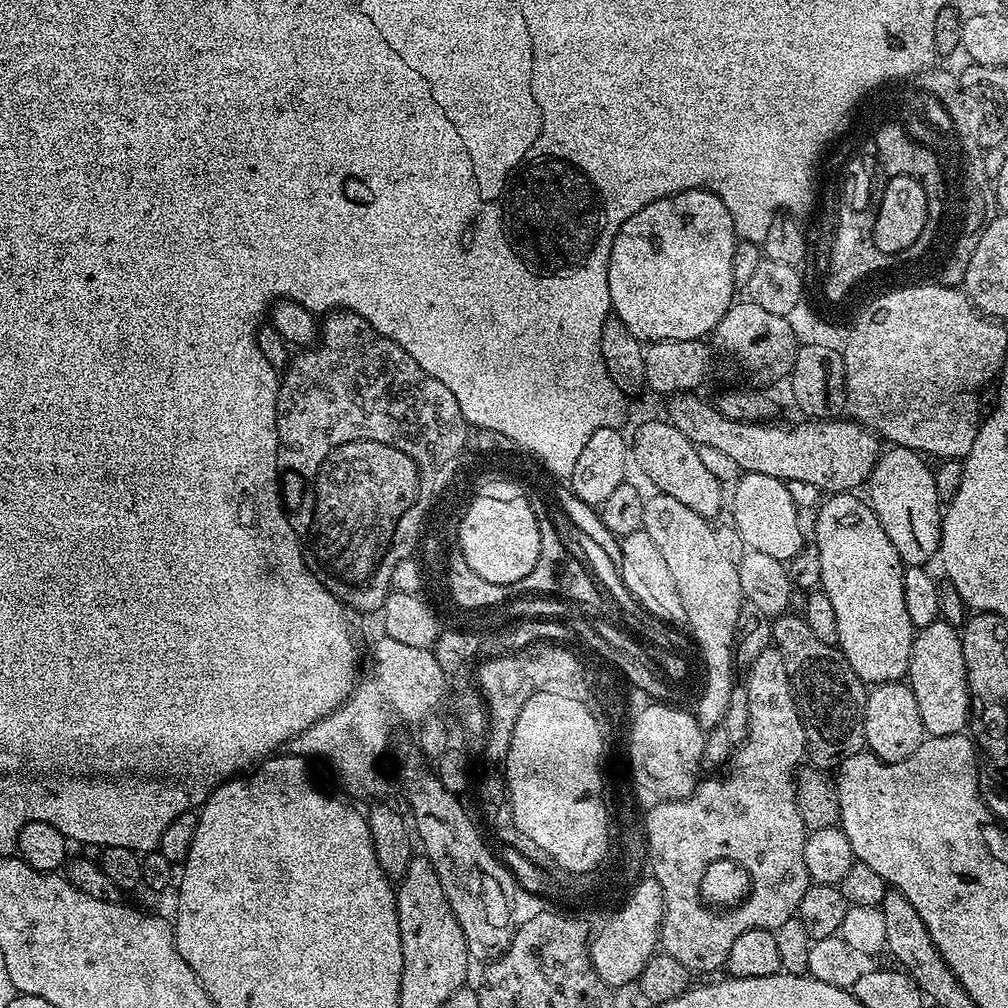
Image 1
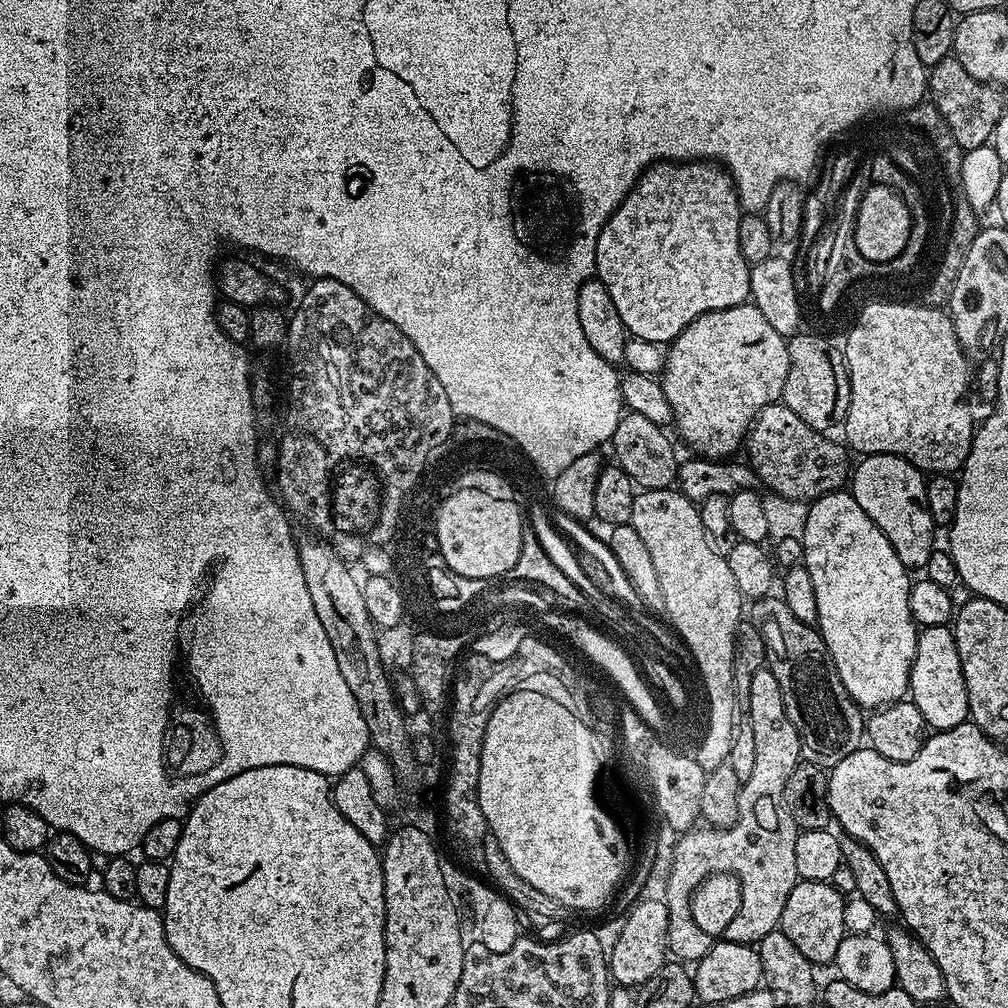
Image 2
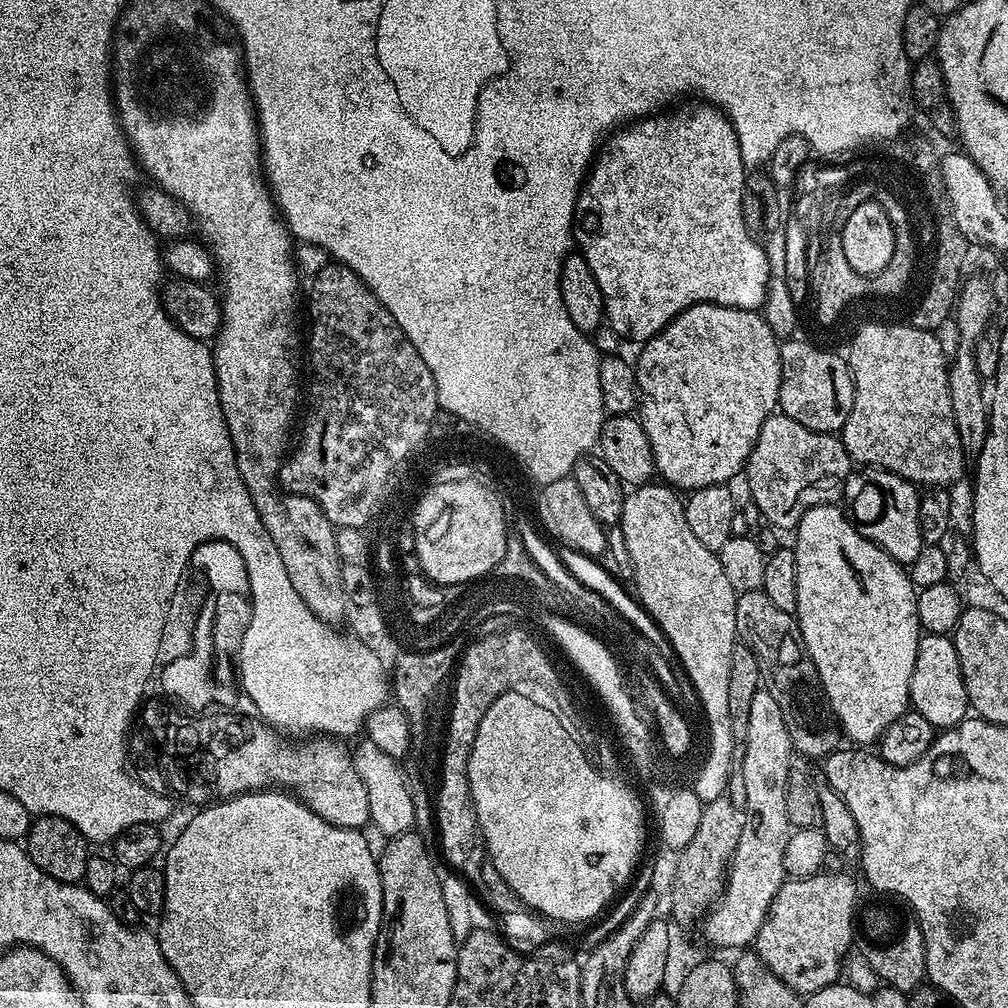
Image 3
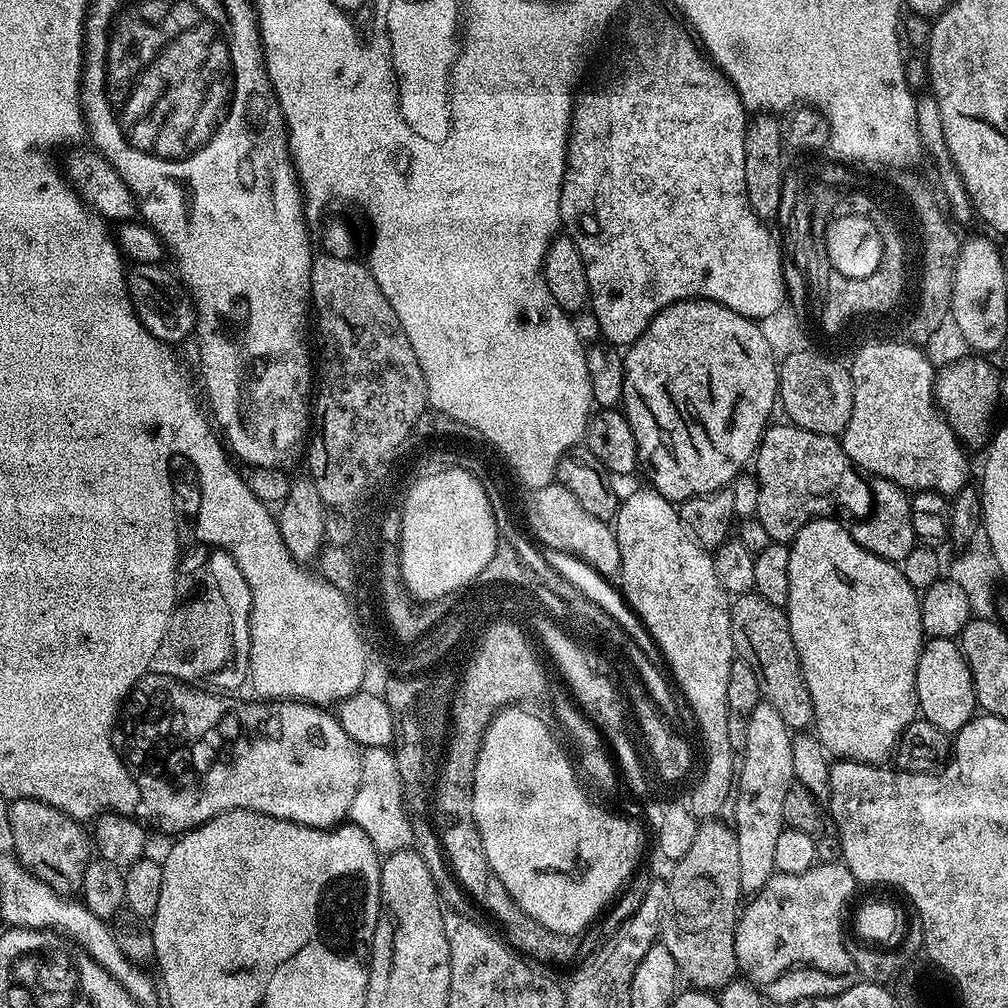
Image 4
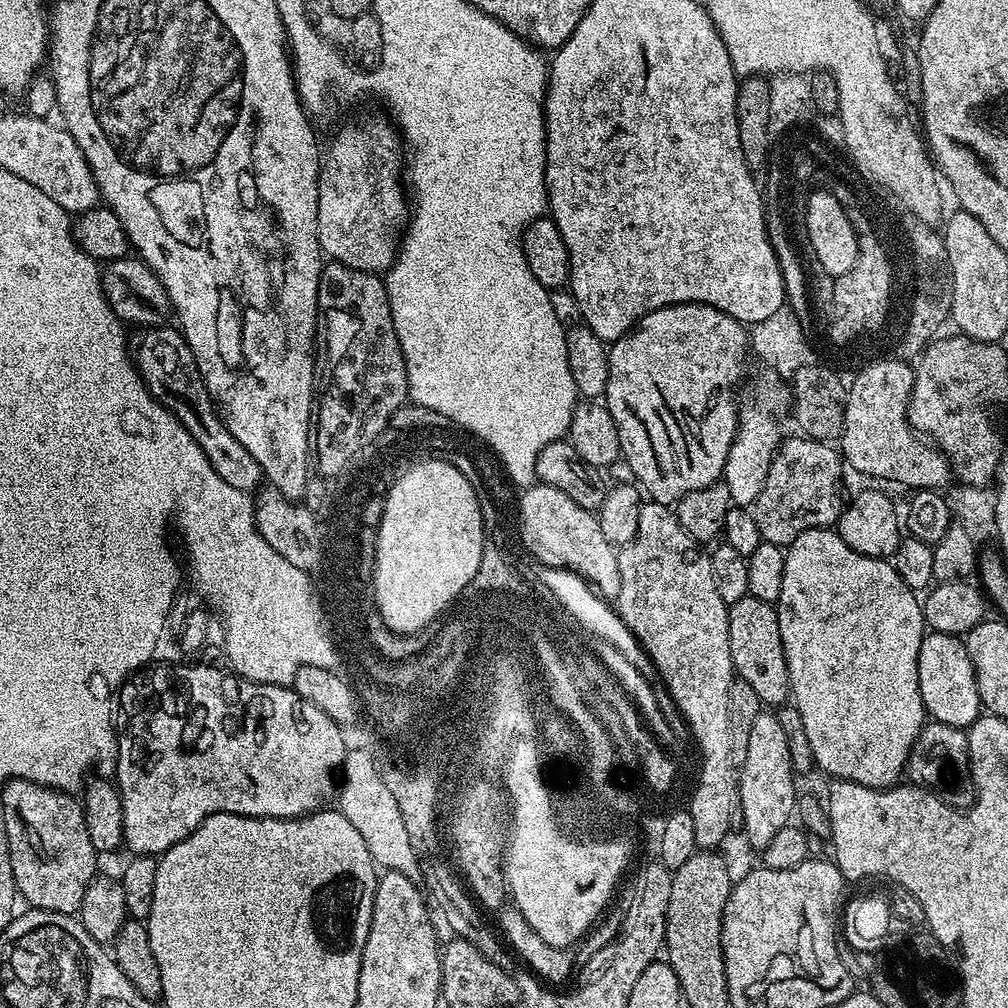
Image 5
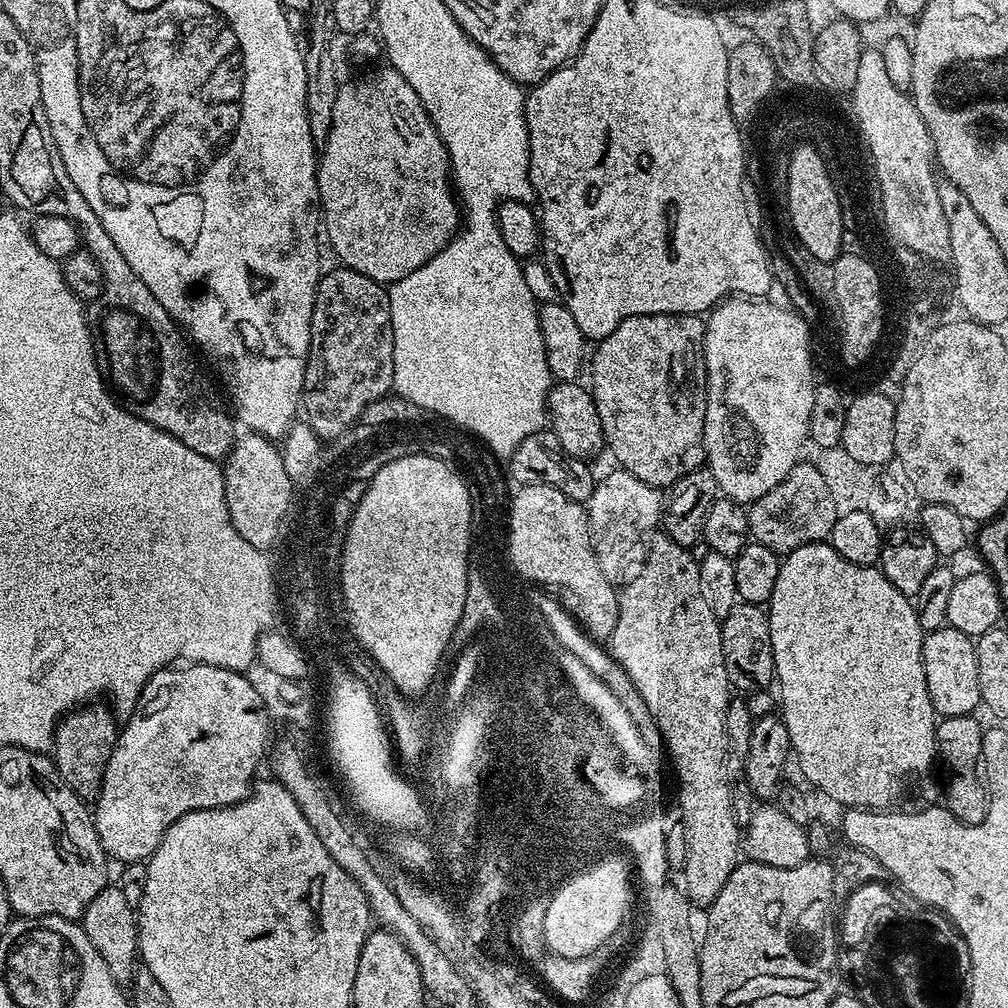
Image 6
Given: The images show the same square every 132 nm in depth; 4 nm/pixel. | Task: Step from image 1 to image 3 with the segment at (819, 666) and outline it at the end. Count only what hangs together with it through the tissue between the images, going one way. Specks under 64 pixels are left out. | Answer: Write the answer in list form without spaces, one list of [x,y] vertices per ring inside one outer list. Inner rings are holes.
[[[762,590],[741,592],[736,598],[736,634],[750,650],[754,650],[754,658],[758,658],[763,687],[782,709],[782,718],[786,718],[786,730],[792,739],[793,749],[799,755],[801,752],[804,756],[826,758],[841,747],[840,726],[828,706],[828,699],[824,697],[818,670],[804,649],[795,615],[778,610],[778,606],[774,606],[774,602],[770,602]]]

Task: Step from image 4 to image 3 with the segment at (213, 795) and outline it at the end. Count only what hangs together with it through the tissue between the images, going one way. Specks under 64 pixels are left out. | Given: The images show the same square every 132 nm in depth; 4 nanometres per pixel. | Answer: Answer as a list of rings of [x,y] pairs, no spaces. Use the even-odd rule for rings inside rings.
[[[271,727],[265,730],[264,736],[252,738],[246,760],[242,760],[242,764],[236,762],[238,766],[234,772],[226,770],[226,774],[220,776],[222,790],[231,796],[261,790],[283,790],[314,810],[318,818],[334,826],[363,829],[363,824],[370,821],[370,802],[366,802],[366,790],[354,770],[351,751],[347,747],[344,749],[340,745],[343,743],[336,738],[308,738],[303,742],[287,739],[282,740]]]

